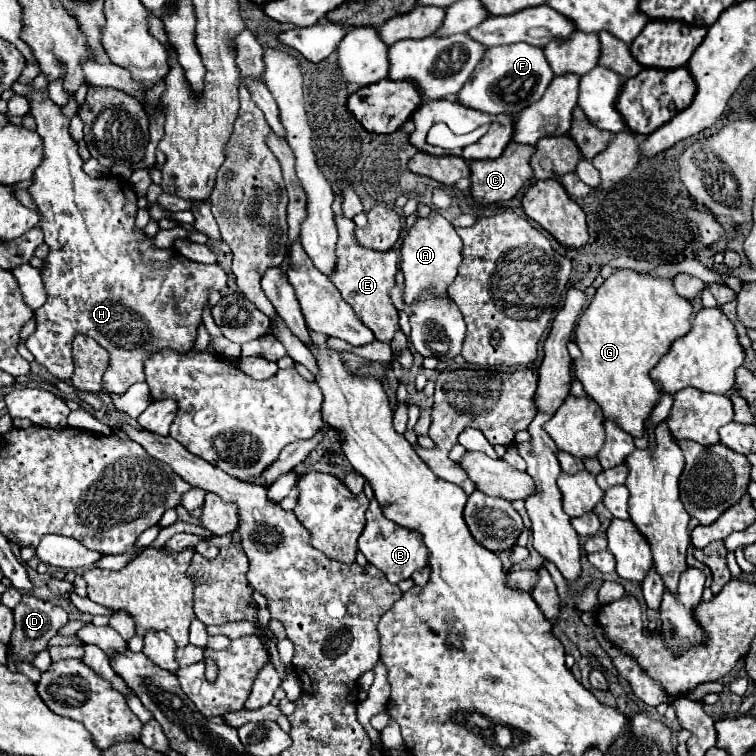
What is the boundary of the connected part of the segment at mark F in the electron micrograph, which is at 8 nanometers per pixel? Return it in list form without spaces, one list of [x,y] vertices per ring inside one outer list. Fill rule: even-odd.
[[[510,44],[488,48],[474,68],[470,80],[458,92],[458,104],[486,114],[508,114],[516,118],[526,106],[540,100],[554,74],[544,58],[542,48],[530,44]]]

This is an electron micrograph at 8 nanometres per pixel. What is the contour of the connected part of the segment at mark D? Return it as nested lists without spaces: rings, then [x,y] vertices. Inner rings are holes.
[[[30,594],[22,596],[20,604],[14,608],[14,658],[20,662],[32,662],[66,622],[68,614],[60,606]]]

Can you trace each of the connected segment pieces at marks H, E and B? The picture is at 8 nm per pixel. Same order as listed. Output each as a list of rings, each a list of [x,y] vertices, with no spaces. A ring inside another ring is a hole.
[[[44,88],[44,90],[30,90],[30,92],[26,94],[26,100],[30,102],[30,114],[36,118],[36,132],[38,132],[38,134],[42,136],[42,140],[44,140],[44,162],[36,168],[34,180],[32,180],[32,184],[28,186],[28,194],[30,194],[32,202],[38,206],[38,212],[40,212],[40,216],[42,216],[40,224],[42,224],[42,232],[44,232],[44,242],[50,246],[50,254],[46,256],[46,264],[44,264],[44,268],[40,270],[48,298],[46,298],[44,306],[40,306],[40,308],[36,310],[36,330],[34,330],[32,336],[28,336],[26,346],[28,346],[28,350],[34,354],[34,358],[36,358],[38,364],[46,366],[56,378],[68,382],[70,376],[72,376],[72,352],[70,352],[70,348],[72,348],[74,336],[76,336],[76,334],[92,336],[94,340],[98,340],[98,342],[102,344],[102,348],[106,348],[106,350],[110,352],[110,368],[108,368],[108,372],[106,372],[106,376],[104,376],[104,392],[106,392],[106,394],[110,394],[110,392],[114,392],[114,394],[124,394],[132,384],[144,380],[142,364],[144,364],[144,360],[146,360],[150,354],[154,354],[154,352],[158,352],[158,350],[162,350],[162,348],[174,348],[174,350],[178,350],[178,352],[190,352],[190,350],[194,348],[196,330],[198,330],[198,326],[200,326],[200,322],[202,322],[202,308],[204,308],[204,304],[208,302],[208,290],[210,290],[210,288],[222,290],[222,288],[226,286],[226,272],[224,272],[220,266],[196,264],[196,262],[184,258],[182,254],[178,254],[178,252],[174,252],[174,250],[158,250],[158,248],[154,248],[154,246],[152,246],[152,238],[148,238],[148,236],[144,234],[144,230],[134,230],[134,218],[136,218],[136,210],[138,210],[138,208],[136,208],[136,194],[134,194],[132,186],[130,186],[128,182],[124,182],[124,180],[114,178],[114,176],[92,178],[92,176],[84,174],[84,170],[82,170],[82,158],[78,156],[78,146],[76,146],[74,138],[72,138],[70,132],[68,132],[70,118],[64,116],[64,114],[62,114],[62,108],[56,106],[56,104],[50,100],[46,88]]]
[[[336,216],[334,222],[338,228],[340,240],[338,240],[338,248],[336,248],[338,264],[336,264],[334,276],[330,276],[330,280],[338,288],[342,300],[346,304],[350,304],[352,310],[356,312],[356,316],[374,332],[376,340],[390,342],[398,328],[398,312],[388,296],[388,290],[394,286],[394,274],[398,270],[398,254],[394,250],[376,252],[376,250],[368,250],[368,248],[360,246],[356,242],[356,238],[350,236],[350,234],[354,234],[356,224],[352,220],[348,220],[346,216]]]
[[[372,500],[366,510],[366,528],[358,540],[358,548],[366,556],[366,560],[372,566],[380,568],[392,584],[398,584],[398,582],[410,578],[416,570],[424,568],[426,560],[428,560],[428,552],[426,552],[426,546],[422,544],[420,536],[414,536],[414,532],[406,532],[402,526],[386,520],[380,510],[380,504],[376,500]]]

